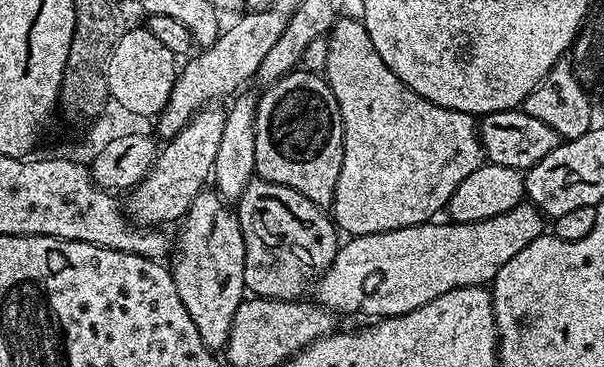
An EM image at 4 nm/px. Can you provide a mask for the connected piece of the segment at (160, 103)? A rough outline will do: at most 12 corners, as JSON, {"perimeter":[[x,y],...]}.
{"perimeter":[[148,27],[122,31],[105,77],[118,109],[156,117],[179,71]]}

